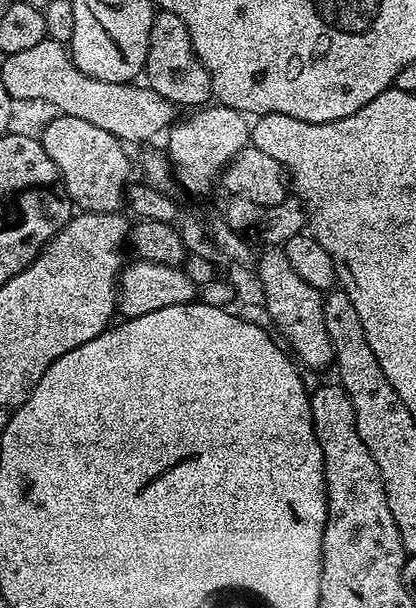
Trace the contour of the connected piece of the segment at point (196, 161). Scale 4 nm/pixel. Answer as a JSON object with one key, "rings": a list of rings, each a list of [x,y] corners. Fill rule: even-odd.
{"rings":[[[215,103],[214,108],[210,107],[199,107],[186,114],[183,120],[181,117],[165,137],[167,140],[164,152],[170,161],[175,181],[181,187],[183,184],[190,192],[208,191],[216,184],[216,177],[230,160],[236,158],[236,154],[240,154],[240,150],[250,144],[252,124],[243,113],[219,103]]]}

